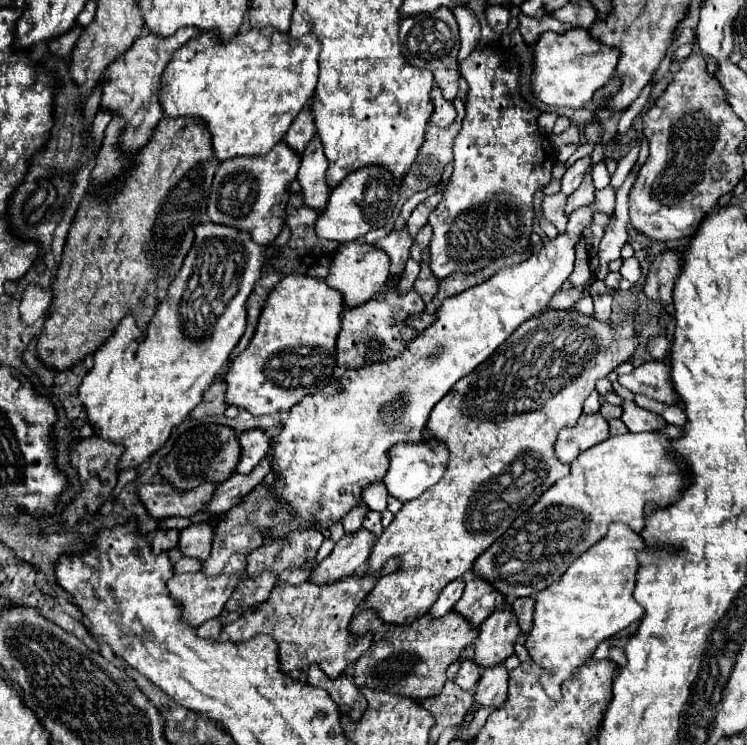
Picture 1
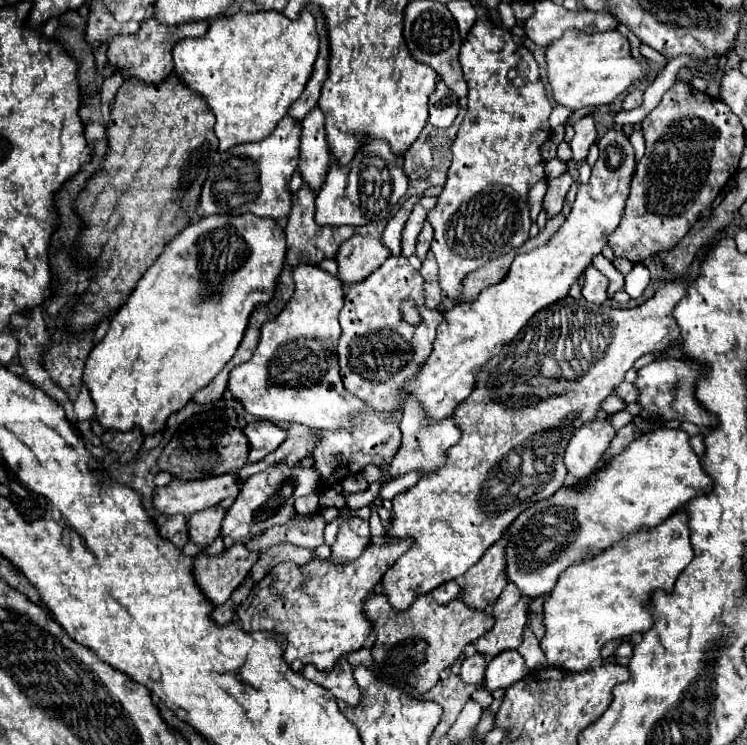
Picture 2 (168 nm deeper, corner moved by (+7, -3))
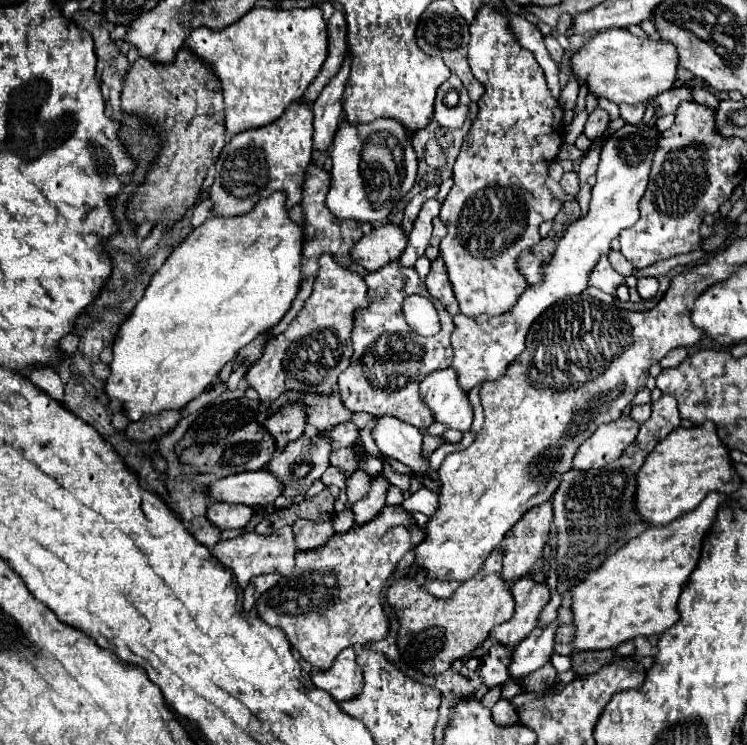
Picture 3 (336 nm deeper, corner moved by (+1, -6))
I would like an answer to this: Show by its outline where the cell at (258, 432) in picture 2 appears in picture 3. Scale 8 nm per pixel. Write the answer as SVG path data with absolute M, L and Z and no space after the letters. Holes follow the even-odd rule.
M292 402L292 404L284 404L276 414L272 414L264 422L264 428L274 436L276 446L282 450L288 442L304 434L306 418L308 418L306 406L302 402Z

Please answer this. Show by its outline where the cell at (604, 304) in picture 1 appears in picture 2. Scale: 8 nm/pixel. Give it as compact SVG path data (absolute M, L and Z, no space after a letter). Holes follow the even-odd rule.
M588 267L586 269L586 285L582 289L584 299L590 303L604 303L606 287L608 287L608 279L596 267Z

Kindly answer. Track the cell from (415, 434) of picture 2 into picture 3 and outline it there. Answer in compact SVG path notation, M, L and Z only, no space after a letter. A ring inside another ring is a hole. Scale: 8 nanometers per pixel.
M452 366L430 372L420 382L420 394L432 410L436 422L442 422L448 428L456 428L460 432L472 426L474 410L468 402L468 394L458 388L458 374Z

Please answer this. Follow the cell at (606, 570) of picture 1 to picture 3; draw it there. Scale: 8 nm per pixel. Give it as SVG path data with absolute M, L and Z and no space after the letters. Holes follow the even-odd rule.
M710 492L694 512L686 512L686 516L680 516L674 524L648 528L572 588L576 638L572 644L556 644L556 654L572 656L580 650L616 648L636 636L648 638L674 626L680 618L678 598L682 588L688 584L690 574L698 564L702 542L716 522L718 510L726 506L728 500L728 496Z

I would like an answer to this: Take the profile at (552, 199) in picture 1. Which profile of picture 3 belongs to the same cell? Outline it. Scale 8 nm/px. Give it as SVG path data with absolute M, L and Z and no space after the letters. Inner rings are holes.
M564 172L562 180L560 180L560 186L562 186L562 190L564 190L568 196L576 196L578 190L580 190L578 174L576 174L576 172Z

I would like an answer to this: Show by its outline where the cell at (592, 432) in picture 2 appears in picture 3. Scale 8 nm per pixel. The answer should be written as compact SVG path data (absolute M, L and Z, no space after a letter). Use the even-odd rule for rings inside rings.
M620 416L608 424L600 424L596 432L578 448L574 456L574 468L590 470L602 468L614 462L622 450L636 440L640 424L630 416Z

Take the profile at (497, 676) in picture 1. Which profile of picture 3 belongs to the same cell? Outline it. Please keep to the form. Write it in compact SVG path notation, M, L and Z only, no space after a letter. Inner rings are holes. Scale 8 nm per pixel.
M556 620L542 628L534 628L530 636L526 636L526 640L514 648L510 664L510 674L514 678L524 678L550 662L554 654L554 630L558 630Z

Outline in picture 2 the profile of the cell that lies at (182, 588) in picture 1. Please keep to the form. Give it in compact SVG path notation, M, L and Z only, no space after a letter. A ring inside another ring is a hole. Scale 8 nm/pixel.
M232 545L228 553L214 557L198 557L192 565L194 581L210 605L218 607L244 581L256 559L258 553L250 553L244 545Z

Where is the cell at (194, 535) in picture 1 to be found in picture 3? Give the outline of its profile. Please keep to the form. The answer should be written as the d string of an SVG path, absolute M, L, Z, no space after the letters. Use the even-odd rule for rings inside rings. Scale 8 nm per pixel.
M212 502L208 506L206 518L216 524L220 530L230 530L230 528L244 528L254 510L252 506L246 504L228 504L228 502Z

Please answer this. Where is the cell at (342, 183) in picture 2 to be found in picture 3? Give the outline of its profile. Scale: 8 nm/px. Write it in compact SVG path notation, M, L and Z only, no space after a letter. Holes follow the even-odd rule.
M378 118L366 124L348 124L348 120L342 120L332 142L330 158L332 158L332 184L326 196L326 204L336 218L352 218L358 222L382 222L390 214L394 204L402 200L414 186L418 168L410 134L406 132L404 140L404 126L392 118Z

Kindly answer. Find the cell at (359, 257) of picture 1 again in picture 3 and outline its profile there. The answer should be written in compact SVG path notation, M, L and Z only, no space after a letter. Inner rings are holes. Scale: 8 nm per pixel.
M382 224L364 236L352 248L352 260L360 262L366 270L376 272L392 260L398 260L406 248L406 234L402 234L398 224Z

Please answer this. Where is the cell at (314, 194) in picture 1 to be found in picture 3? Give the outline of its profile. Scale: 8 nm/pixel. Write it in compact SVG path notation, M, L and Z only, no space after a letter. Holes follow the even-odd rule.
M350 52L346 54L346 60L342 68L338 70L338 76L326 84L322 90L322 96L314 100L312 110L314 110L314 148L316 150L328 150L332 144L332 138L344 118L342 110L342 92L350 74Z

